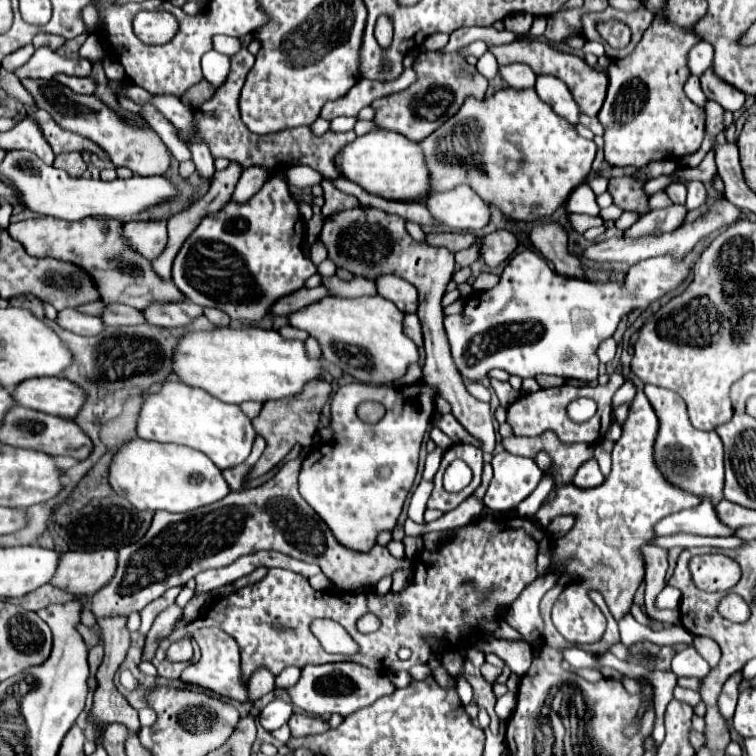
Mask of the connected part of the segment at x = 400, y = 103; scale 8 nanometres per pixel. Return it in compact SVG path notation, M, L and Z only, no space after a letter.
M419 52L413 62L413 70L417 80L409 88L371 102L371 108L375 110L373 122L377 128L403 134L411 142L419 142L437 130L461 108L467 96L473 94L483 98L487 90L487 78L481 76L475 66L469 66L459 52Z

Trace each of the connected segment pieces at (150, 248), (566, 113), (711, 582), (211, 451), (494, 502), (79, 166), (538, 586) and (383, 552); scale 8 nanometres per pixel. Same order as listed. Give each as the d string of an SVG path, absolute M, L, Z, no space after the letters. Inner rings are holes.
M161 218L161 220L131 220L123 226L123 234L125 234L125 238L131 240L131 244L137 252L141 252L145 258L153 260L167 246L167 218Z
M537 76L537 94L539 98L553 108L555 114L563 116L571 124L579 124L579 106L573 100L565 82L555 76Z
M725 554L697 556L697 586L705 592L725 592L737 584L741 576L739 564Z
M165 380L161 390L145 394L137 418L137 436L155 442L183 444L203 452L221 470L241 464L251 452L255 430L249 418L235 404L225 404L201 388L191 388L177 380Z
M501 452L493 456L493 480L483 498L495 512L509 512L519 506L539 484L543 472L531 458Z
M73 152L73 154L57 154L53 166L67 170L71 176L81 176L87 170L87 164L83 162L83 158L81 158L79 152Z
M543 576L543 580L535 580L535 584L529 584L529 588L525 588L519 594L519 600L515 600L515 604L511 604L509 608L507 622L527 642L537 640L543 632L543 620L539 616L539 602L545 596L545 592L555 586L555 580L557 576Z
M303 450L301 458L285 462L263 486L229 492L223 500L185 514L155 512L143 540L119 550L119 564L111 584L91 598L93 614L97 618L129 616L135 610L143 610L145 604L159 598L171 586L187 584L197 572L227 566L239 556L259 550L279 550L293 558L315 562L333 586L343 590L357 590L367 584L375 586L383 576L411 568L411 560L393 558L385 546L377 544L371 552L361 554L341 546L333 538L327 524L309 508L297 490L297 476L305 454L307 450Z

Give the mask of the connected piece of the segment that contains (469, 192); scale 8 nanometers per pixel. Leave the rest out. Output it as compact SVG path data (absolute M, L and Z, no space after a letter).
M467 184L433 194L425 206L435 220L451 230L479 230L489 222L489 206Z

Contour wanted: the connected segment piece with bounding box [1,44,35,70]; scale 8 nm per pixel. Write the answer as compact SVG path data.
M27 44L27 46L23 46L23 48L19 48L17 52L13 52L13 54L9 54L3 62L1 62L1 66L5 68L5 70L15 70L15 68L21 68L29 58L31 58L31 54L35 52L35 48L33 48L33 44Z

